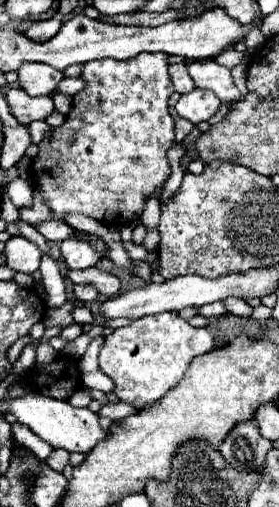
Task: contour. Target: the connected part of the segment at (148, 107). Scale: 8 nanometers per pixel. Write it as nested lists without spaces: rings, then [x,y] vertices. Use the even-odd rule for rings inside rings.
[[[140,54],[136,58],[130,58],[130,60],[100,60],[100,62],[86,62],[84,64],[84,72],[82,72],[82,80],[86,82],[86,88],[82,92],[78,92],[72,100],[72,110],[66,118],[66,124],[62,124],[62,128],[54,128],[54,136],[52,140],[44,140],[42,144],[38,144],[40,148],[40,154],[38,158],[32,162],[32,174],[34,174],[34,184],[38,186],[38,190],[34,192],[34,206],[32,208],[22,208],[20,210],[20,218],[24,222],[30,222],[30,224],[40,224],[44,220],[62,220],[64,214],[68,212],[80,212],[80,214],[86,214],[94,220],[100,220],[100,222],[106,222],[106,224],[126,224],[126,222],[132,222],[140,216],[144,204],[148,198],[154,196],[156,188],[164,186],[164,182],[168,180],[170,176],[170,166],[168,166],[168,158],[166,158],[166,152],[170,150],[170,146],[174,146],[174,120],[168,112],[168,98],[174,94],[174,86],[172,86],[172,80],[168,76],[168,62],[166,62],[166,54]]]

